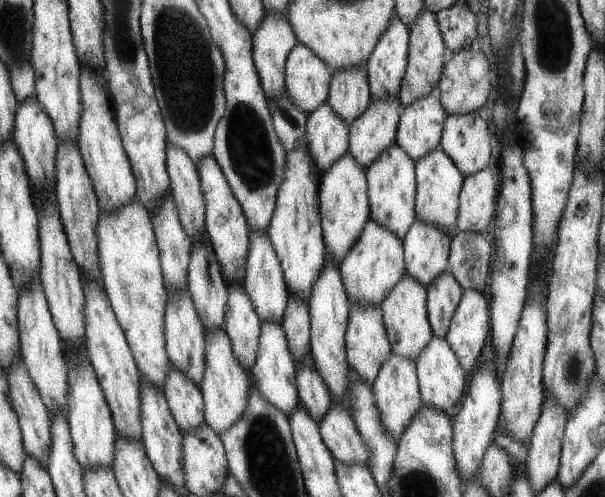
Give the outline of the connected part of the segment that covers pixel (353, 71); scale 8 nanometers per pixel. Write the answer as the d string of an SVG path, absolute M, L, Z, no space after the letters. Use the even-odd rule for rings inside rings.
M353 66L331 75L327 104L349 126L371 99L365 67Z

